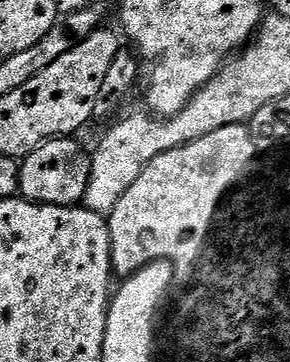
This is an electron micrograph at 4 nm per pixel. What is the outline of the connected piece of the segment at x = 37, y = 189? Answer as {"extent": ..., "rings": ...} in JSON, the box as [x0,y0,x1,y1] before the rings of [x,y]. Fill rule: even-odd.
{"extent":[19,138,91,208],"rings":[[[75,138],[47,140],[37,150],[22,157],[19,164],[19,192],[33,204],[70,208],[83,199],[91,177],[91,156]]]}

